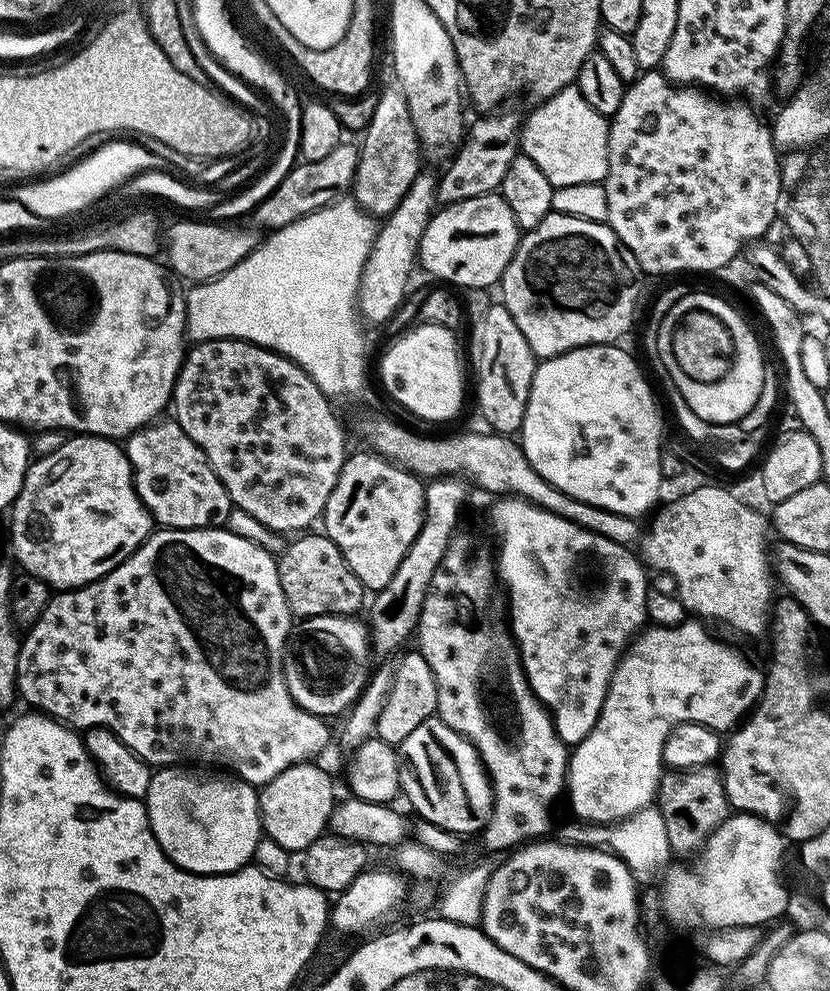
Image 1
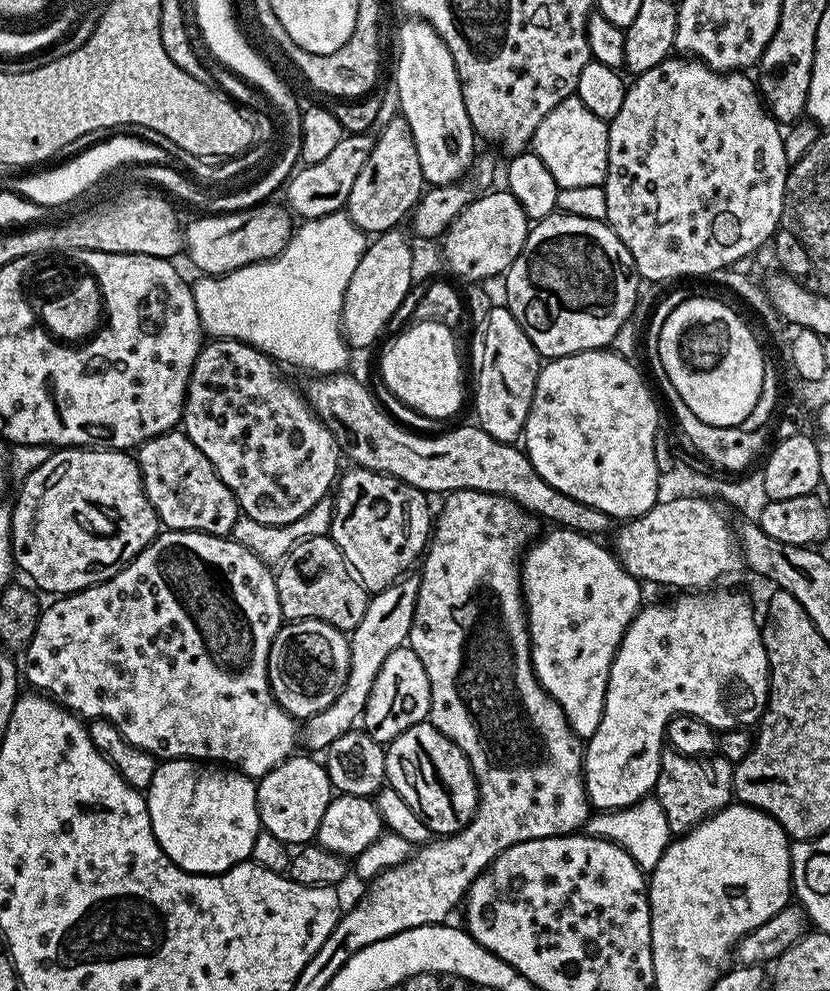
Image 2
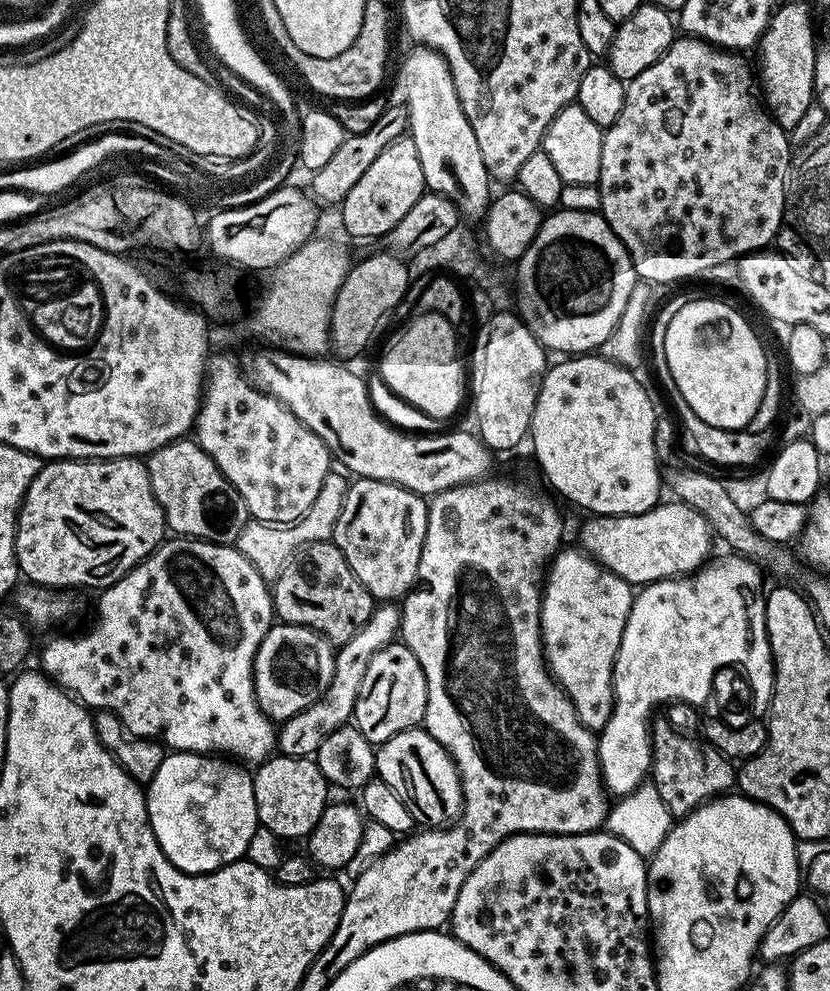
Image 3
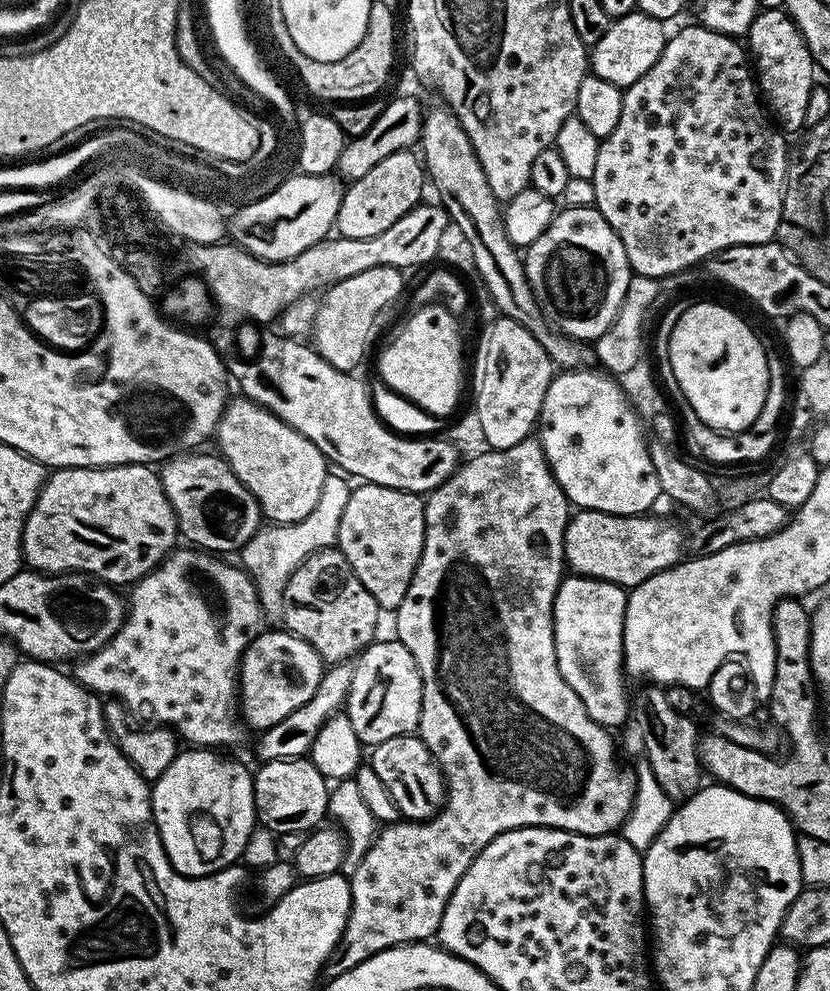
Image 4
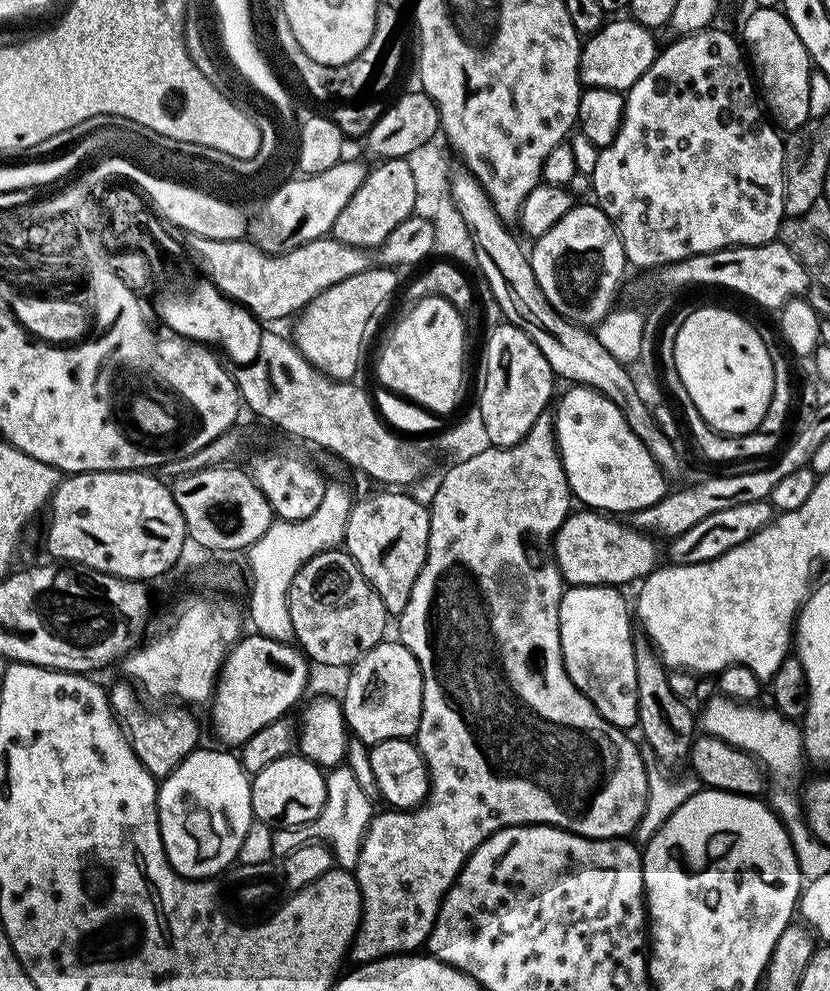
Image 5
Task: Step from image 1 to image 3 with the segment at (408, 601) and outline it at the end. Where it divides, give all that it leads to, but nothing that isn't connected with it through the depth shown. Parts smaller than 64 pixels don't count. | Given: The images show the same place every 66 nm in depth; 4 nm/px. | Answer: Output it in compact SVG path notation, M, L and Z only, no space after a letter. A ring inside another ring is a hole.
M384 602L373 607L372 616L366 622L366 626L362 626L362 630L354 634L354 638L339 645L336 666L337 669L342 670L342 679L339 681L341 696L336 693L335 687L328 688L321 694L318 702L314 702L306 710L294 714L279 725L276 733L276 748L283 755L315 757L325 738L334 734L334 730L345 727L353 719L352 711L358 702L358 690L362 690L362 678L366 678L366 668L370 666L370 660L374 658L374 654L378 654L378 650L382 650L397 639L400 631L400 614L401 609L392 602Z

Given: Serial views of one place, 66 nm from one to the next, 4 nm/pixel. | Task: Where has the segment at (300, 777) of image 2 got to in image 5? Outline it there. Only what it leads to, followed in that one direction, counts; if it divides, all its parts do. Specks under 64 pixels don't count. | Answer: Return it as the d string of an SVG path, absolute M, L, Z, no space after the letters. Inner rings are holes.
M289 754L270 762L261 772L255 773L251 777L251 785L253 817L261 824L280 828L301 828L302 825L318 818L318 814L326 802L326 790L328 789L326 776L320 765L299 754Z

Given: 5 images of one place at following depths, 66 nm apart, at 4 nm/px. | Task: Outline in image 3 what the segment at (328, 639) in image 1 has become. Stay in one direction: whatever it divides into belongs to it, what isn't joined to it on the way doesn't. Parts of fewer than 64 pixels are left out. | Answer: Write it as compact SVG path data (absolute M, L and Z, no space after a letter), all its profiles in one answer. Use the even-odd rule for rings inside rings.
M273 623L266 638L262 638L262 646L258 646L258 654L254 658L256 700L268 719L283 722L318 702L321 694L333 687L337 679L336 654L332 641L312 628Z

